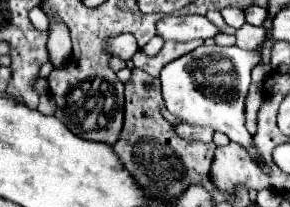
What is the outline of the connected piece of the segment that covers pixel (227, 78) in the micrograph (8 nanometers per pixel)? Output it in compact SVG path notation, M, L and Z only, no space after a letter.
M199 46L193 52L169 62L161 70L163 100L171 114L187 124L211 126L225 132L233 142L253 150L253 136L245 128L245 96L251 84L251 68L261 62L261 54L241 50L239 46Z

